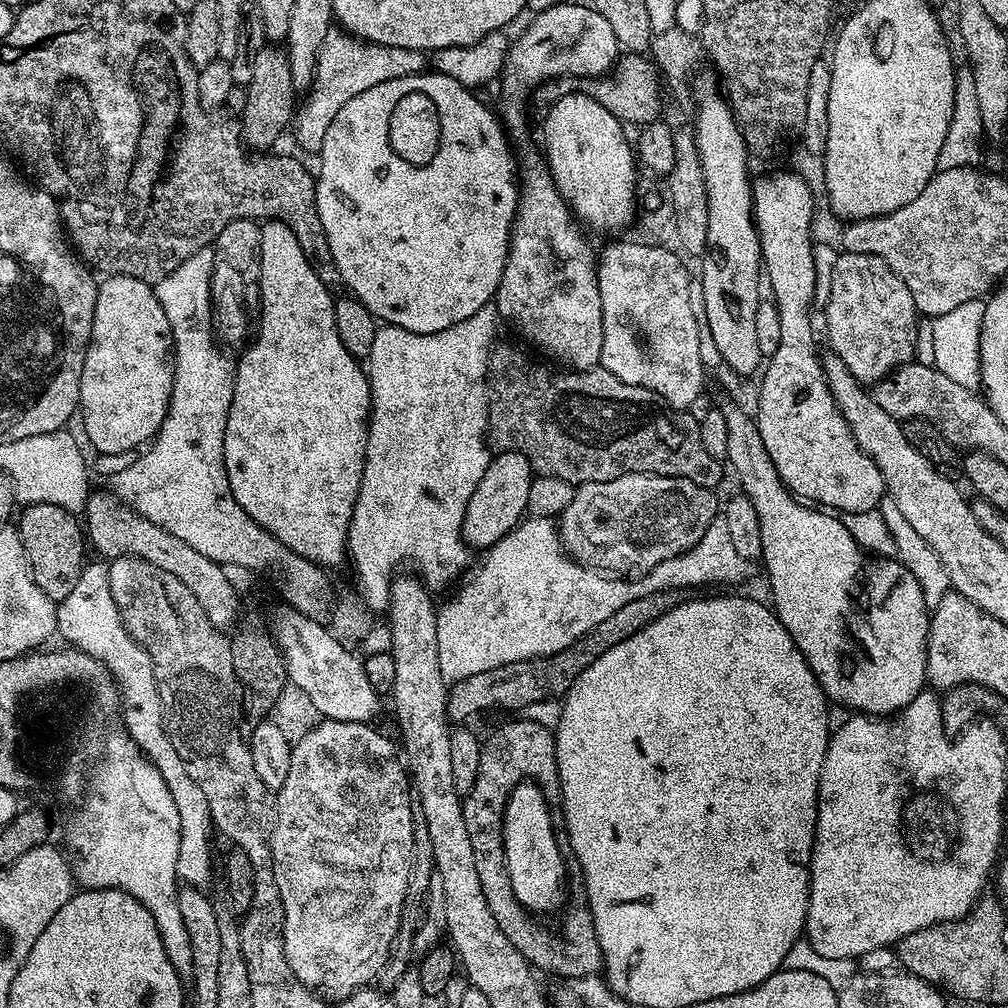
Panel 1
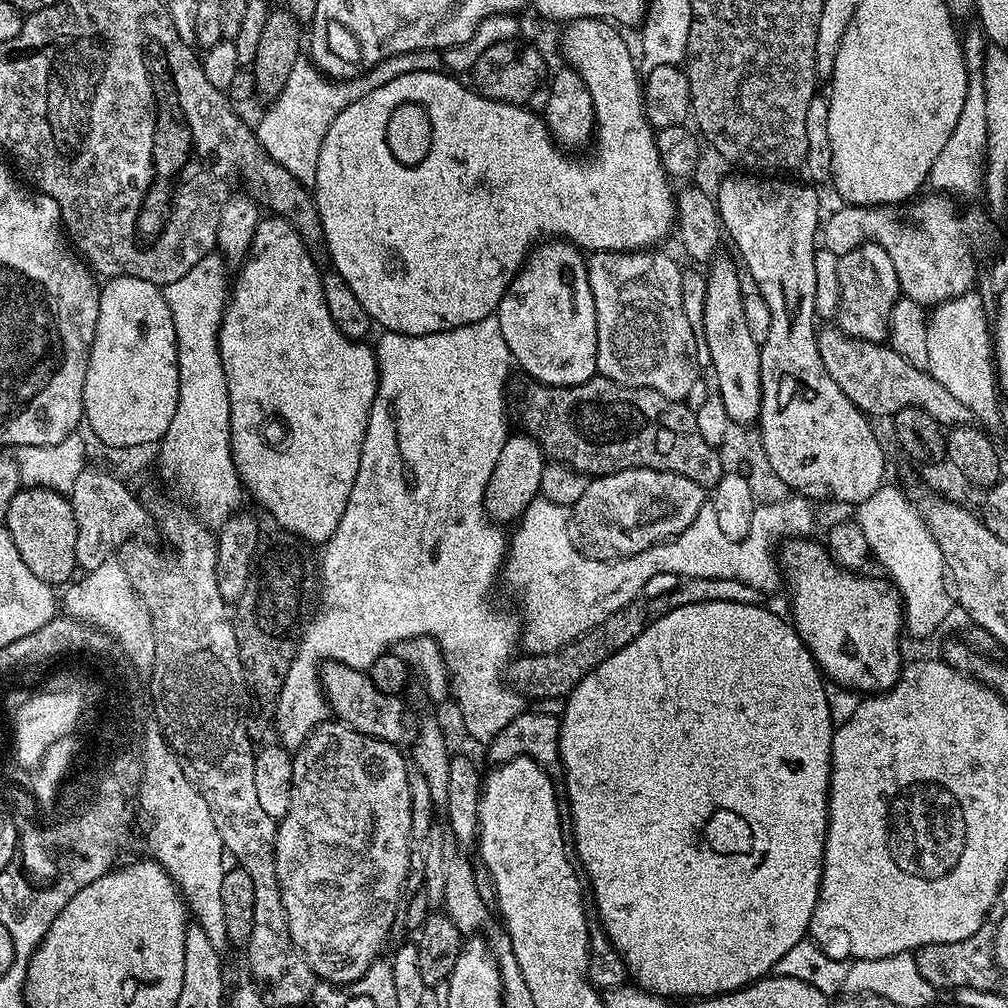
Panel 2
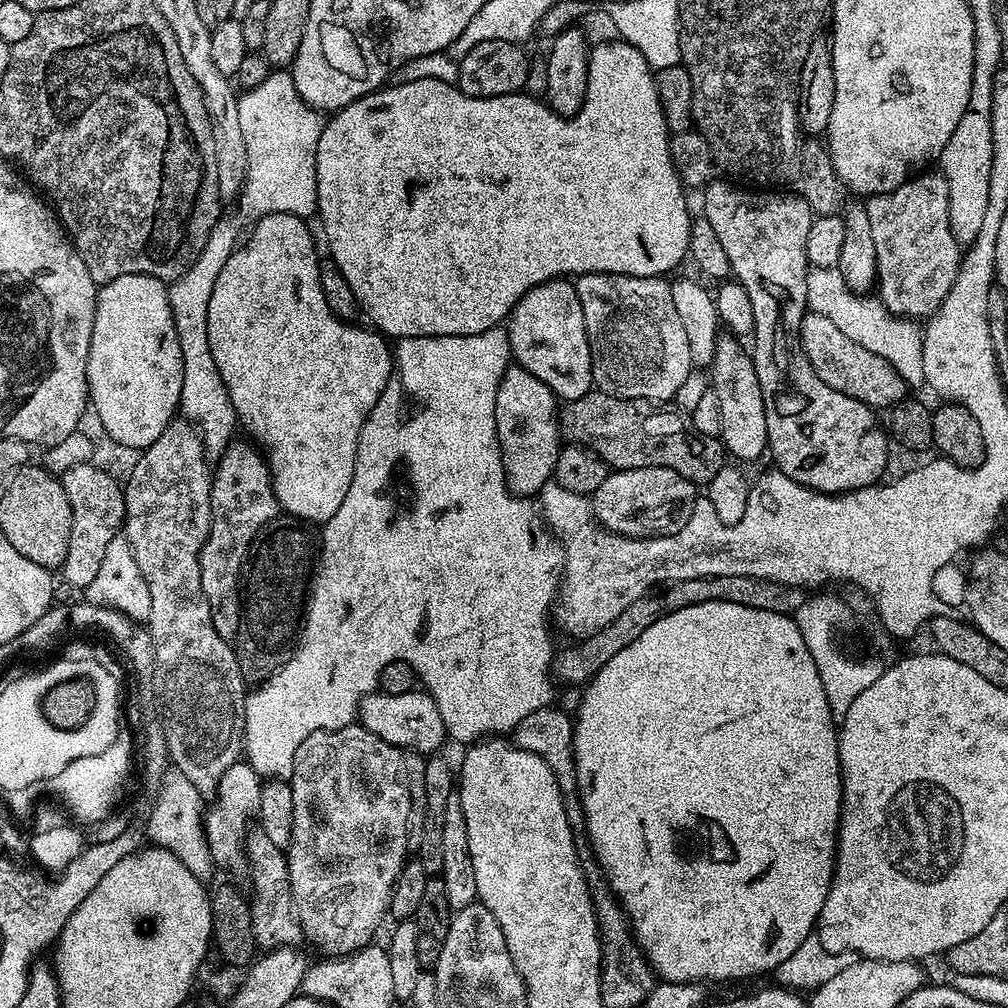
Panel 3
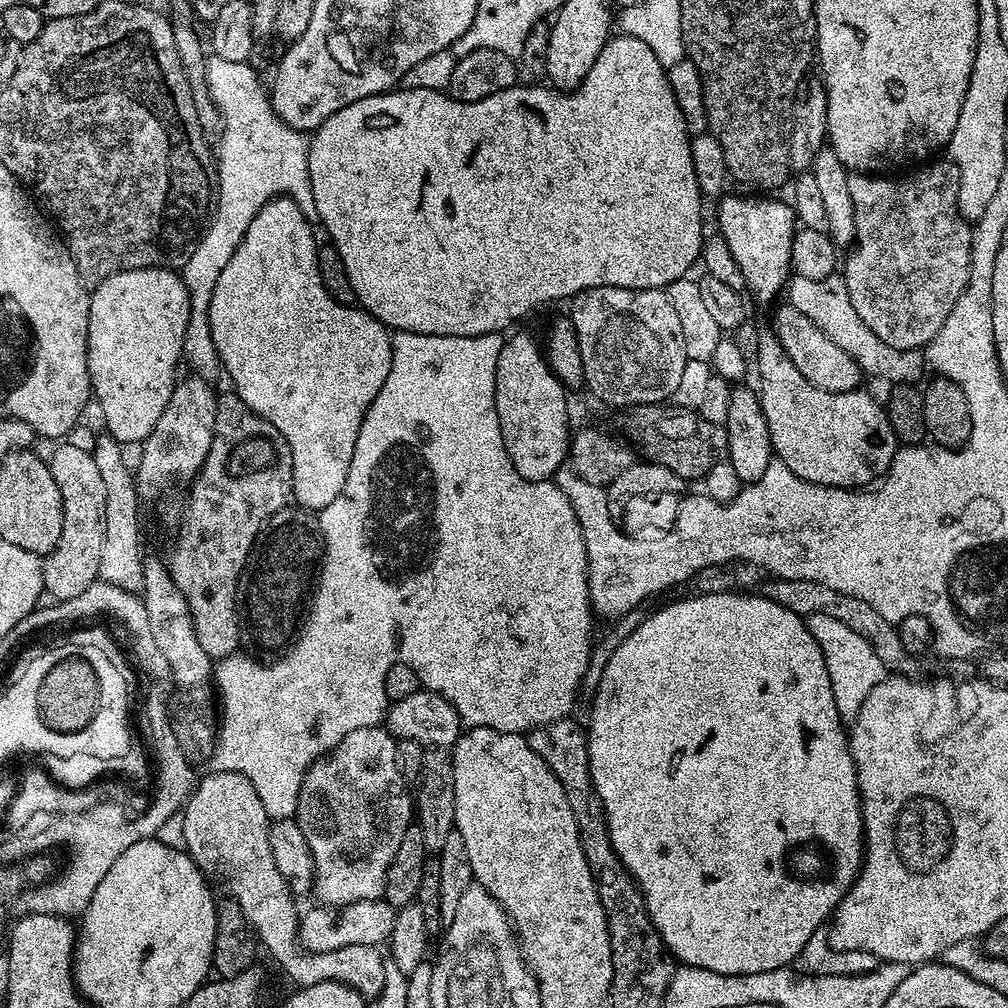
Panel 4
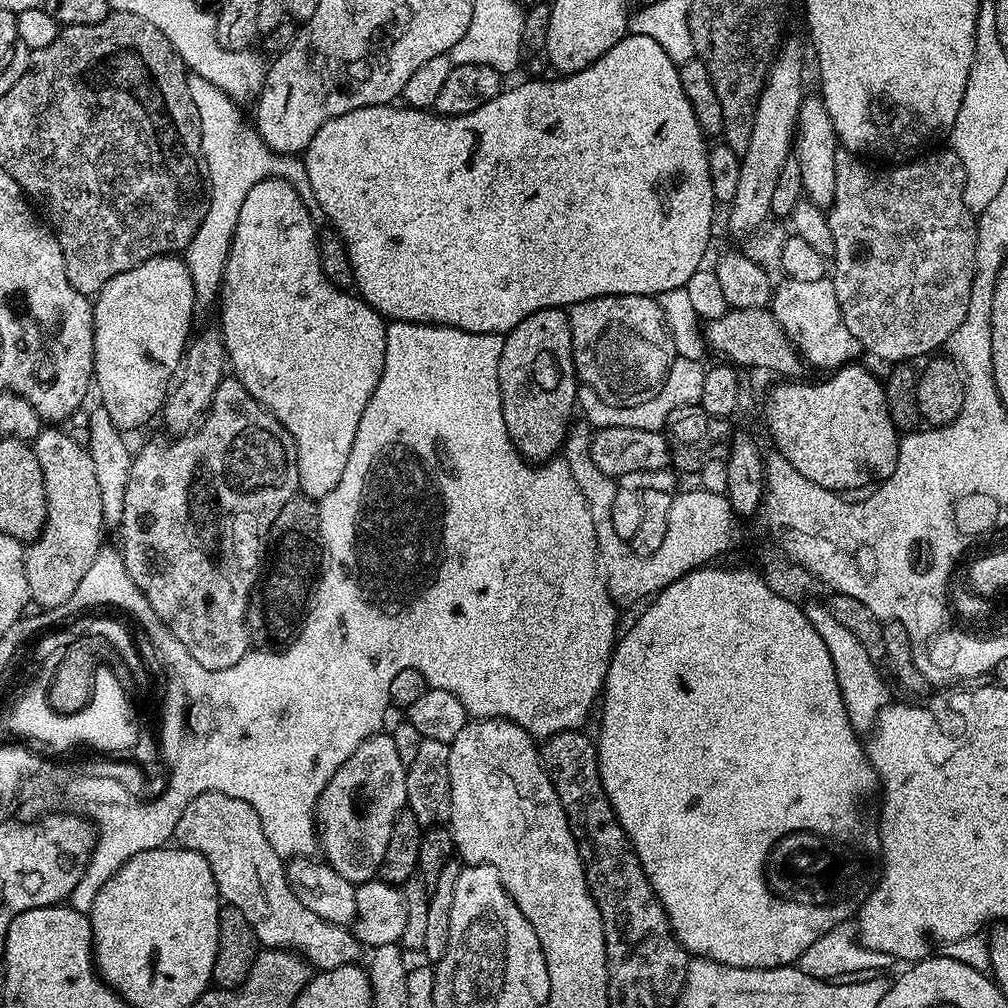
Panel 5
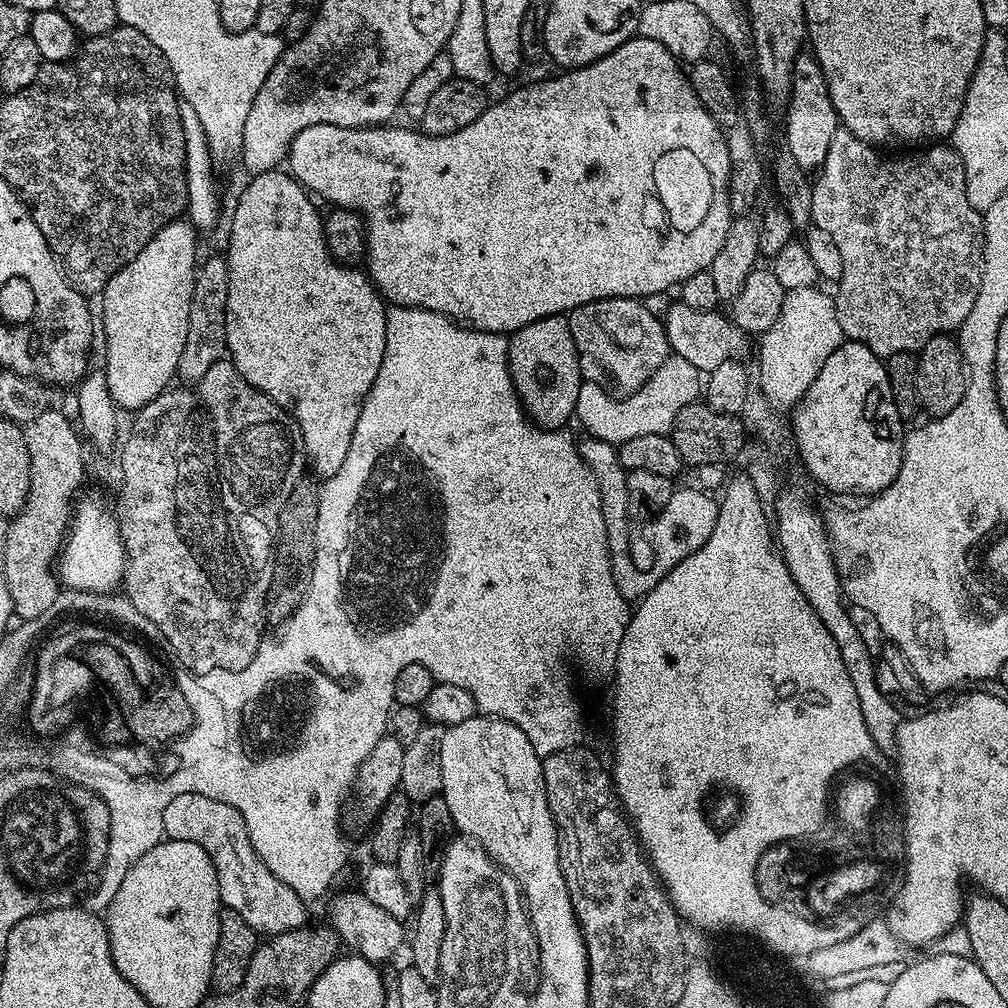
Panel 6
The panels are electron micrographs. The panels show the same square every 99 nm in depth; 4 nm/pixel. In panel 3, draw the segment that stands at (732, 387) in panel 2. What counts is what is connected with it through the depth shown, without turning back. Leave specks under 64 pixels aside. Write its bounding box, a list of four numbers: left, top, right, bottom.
[710,338,768,461]

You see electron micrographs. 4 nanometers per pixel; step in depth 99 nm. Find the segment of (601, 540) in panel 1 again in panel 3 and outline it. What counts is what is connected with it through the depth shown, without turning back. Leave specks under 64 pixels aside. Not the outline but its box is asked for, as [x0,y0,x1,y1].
[592,468,698,537]

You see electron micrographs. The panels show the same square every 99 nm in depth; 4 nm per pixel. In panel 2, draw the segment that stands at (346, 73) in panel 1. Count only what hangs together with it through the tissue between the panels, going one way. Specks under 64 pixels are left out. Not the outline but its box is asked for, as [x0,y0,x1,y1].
[255,48,442,185]

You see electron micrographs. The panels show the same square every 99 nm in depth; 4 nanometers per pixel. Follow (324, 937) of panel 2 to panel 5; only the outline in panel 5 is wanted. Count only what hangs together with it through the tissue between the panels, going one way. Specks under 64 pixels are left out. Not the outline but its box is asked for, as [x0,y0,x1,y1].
[316,734,406,886]

